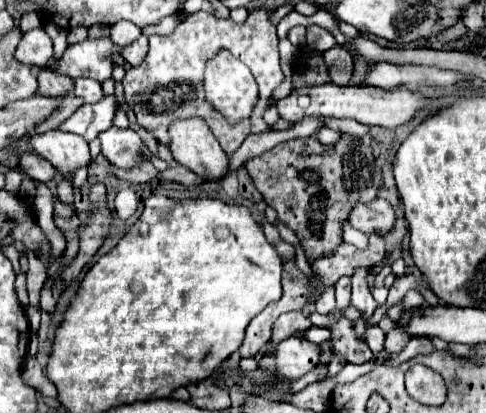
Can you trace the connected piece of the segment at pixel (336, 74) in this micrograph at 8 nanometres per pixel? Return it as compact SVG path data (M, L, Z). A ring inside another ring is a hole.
M334 46L332 50L324 52L324 58L328 60L332 82L346 86L352 78L352 68L354 68L352 56L348 54L348 50L344 46Z

